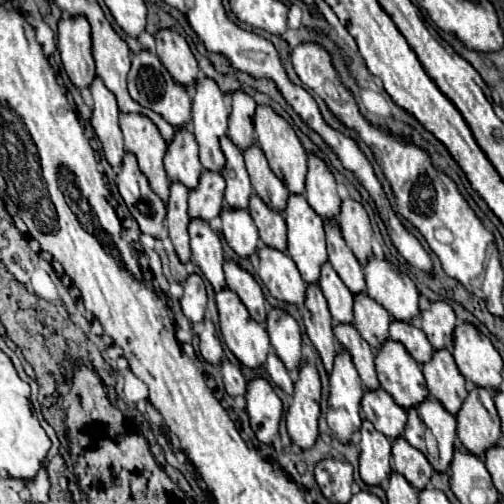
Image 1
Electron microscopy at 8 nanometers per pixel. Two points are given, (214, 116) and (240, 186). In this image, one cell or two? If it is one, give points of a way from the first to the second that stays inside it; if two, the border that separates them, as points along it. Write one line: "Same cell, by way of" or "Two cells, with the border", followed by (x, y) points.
Two cells, with the border (220, 173), (225, 168), (226, 165), (226, 157), (223, 151), (221, 151), (220, 140), (224, 136), (226, 136)

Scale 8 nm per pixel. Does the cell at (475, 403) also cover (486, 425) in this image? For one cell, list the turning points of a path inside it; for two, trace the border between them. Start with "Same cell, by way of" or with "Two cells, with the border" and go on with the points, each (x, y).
Same cell, by way of (479, 414)

